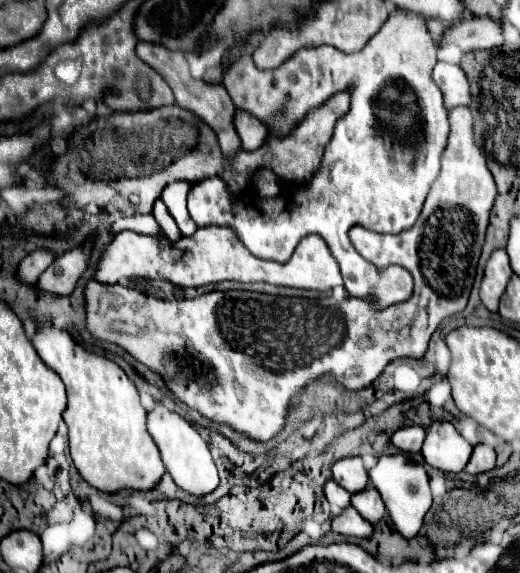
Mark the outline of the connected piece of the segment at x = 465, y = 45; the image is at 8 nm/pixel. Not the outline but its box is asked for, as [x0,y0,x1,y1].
[442,18,504,52]

